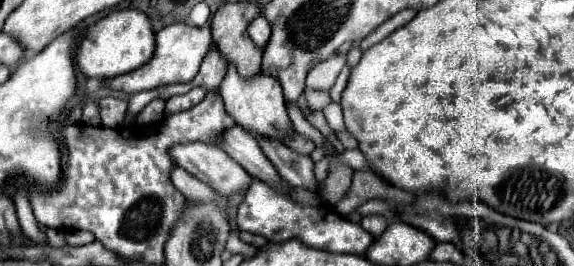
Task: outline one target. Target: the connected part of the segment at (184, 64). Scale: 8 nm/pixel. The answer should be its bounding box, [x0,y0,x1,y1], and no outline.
[102,22,212,96]

